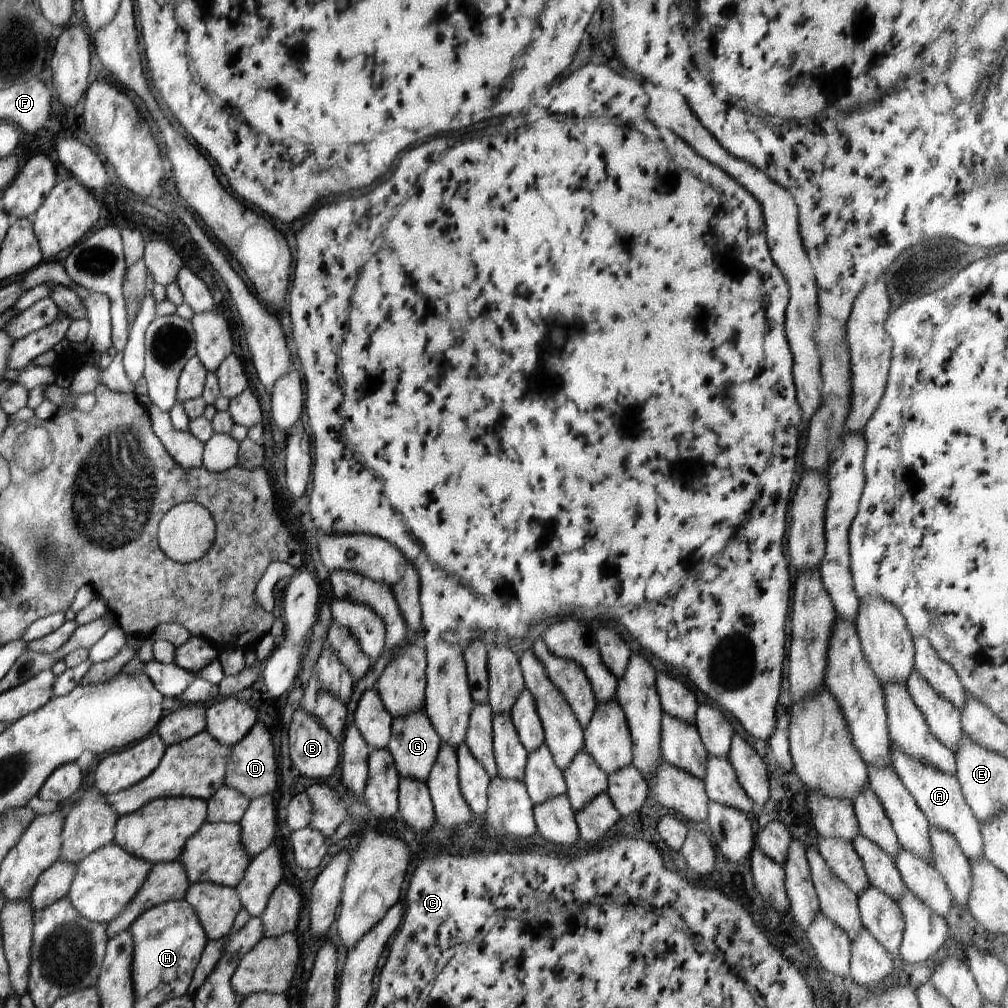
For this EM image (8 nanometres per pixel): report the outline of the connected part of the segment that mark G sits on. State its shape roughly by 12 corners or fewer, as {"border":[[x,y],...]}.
{"border":[[422,708],[394,719],[399,778],[426,784],[441,740]]}

